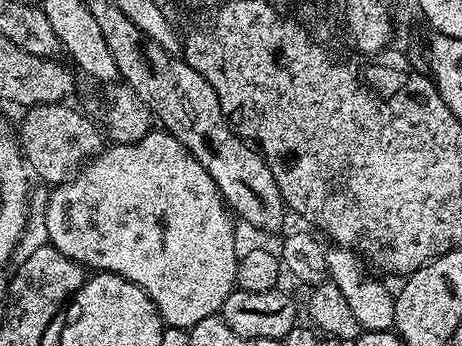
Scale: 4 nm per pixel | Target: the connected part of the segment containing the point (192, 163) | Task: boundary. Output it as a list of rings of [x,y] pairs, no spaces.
[[[150,131],[147,136],[133,142],[132,145],[110,144],[108,148],[82,165],[76,175],[62,181],[52,192],[49,202],[45,205],[45,233],[49,236],[46,237],[48,244],[63,251],[63,255],[67,255],[71,260],[85,266],[86,270],[118,273],[123,279],[134,281],[153,300],[161,320],[166,326],[174,325],[180,329],[190,330],[195,323],[199,323],[199,319],[214,316],[227,299],[227,295],[233,293],[237,283],[237,258],[239,256],[237,237],[233,234],[234,218],[211,179],[211,175],[207,175],[207,171],[199,163],[199,159],[195,159],[195,155],[191,155],[191,151],[187,151],[187,147],[177,137],[172,137],[170,133]]]

